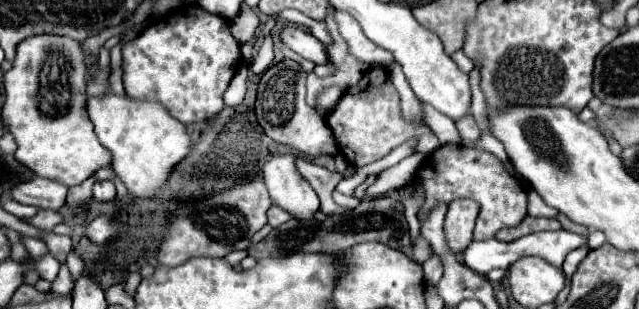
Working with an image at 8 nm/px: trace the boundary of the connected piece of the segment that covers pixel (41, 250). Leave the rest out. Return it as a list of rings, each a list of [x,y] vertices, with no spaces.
[[[21,236],[21,244],[23,244],[25,250],[29,252],[29,256],[33,256],[33,258],[39,258],[39,256],[43,256],[43,254],[47,252],[47,246],[45,246],[41,240],[37,240],[37,238]]]

